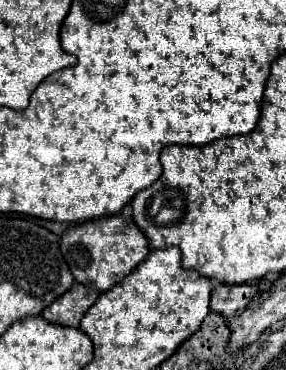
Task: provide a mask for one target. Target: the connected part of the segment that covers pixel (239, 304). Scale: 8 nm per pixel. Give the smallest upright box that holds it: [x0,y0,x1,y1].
[211,284,259,318]

